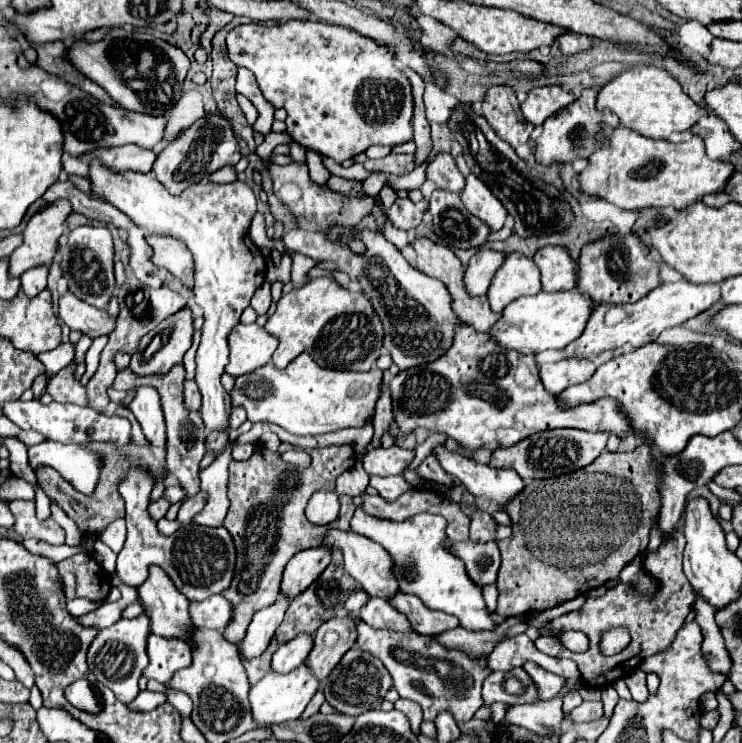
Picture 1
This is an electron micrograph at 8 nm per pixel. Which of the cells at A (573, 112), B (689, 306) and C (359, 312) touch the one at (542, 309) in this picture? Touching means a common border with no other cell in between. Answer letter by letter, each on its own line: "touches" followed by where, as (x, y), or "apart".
A: apart
B: touches (583, 330)
C: apart

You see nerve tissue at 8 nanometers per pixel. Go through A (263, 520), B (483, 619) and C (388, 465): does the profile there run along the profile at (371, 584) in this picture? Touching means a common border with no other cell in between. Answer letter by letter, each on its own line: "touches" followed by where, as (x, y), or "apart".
A: touches (325, 535)
B: touches (385, 549)
C: apart

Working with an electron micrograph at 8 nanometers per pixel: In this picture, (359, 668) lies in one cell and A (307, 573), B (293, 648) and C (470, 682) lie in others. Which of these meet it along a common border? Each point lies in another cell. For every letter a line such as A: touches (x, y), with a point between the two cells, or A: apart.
A: apart
B: apart
C: touches (380, 660)

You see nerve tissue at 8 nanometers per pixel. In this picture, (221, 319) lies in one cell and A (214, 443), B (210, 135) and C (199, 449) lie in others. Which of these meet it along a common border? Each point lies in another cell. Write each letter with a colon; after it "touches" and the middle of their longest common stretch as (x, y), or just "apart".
A: touches (218, 429)
B: touches (182, 191)
C: touches (203, 421)

